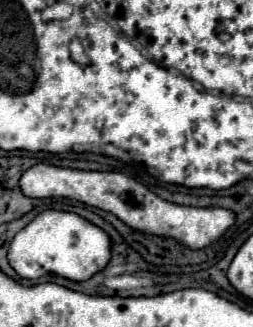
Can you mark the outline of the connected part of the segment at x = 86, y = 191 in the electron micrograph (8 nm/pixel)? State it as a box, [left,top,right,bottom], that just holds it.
[19,164,235,250]

